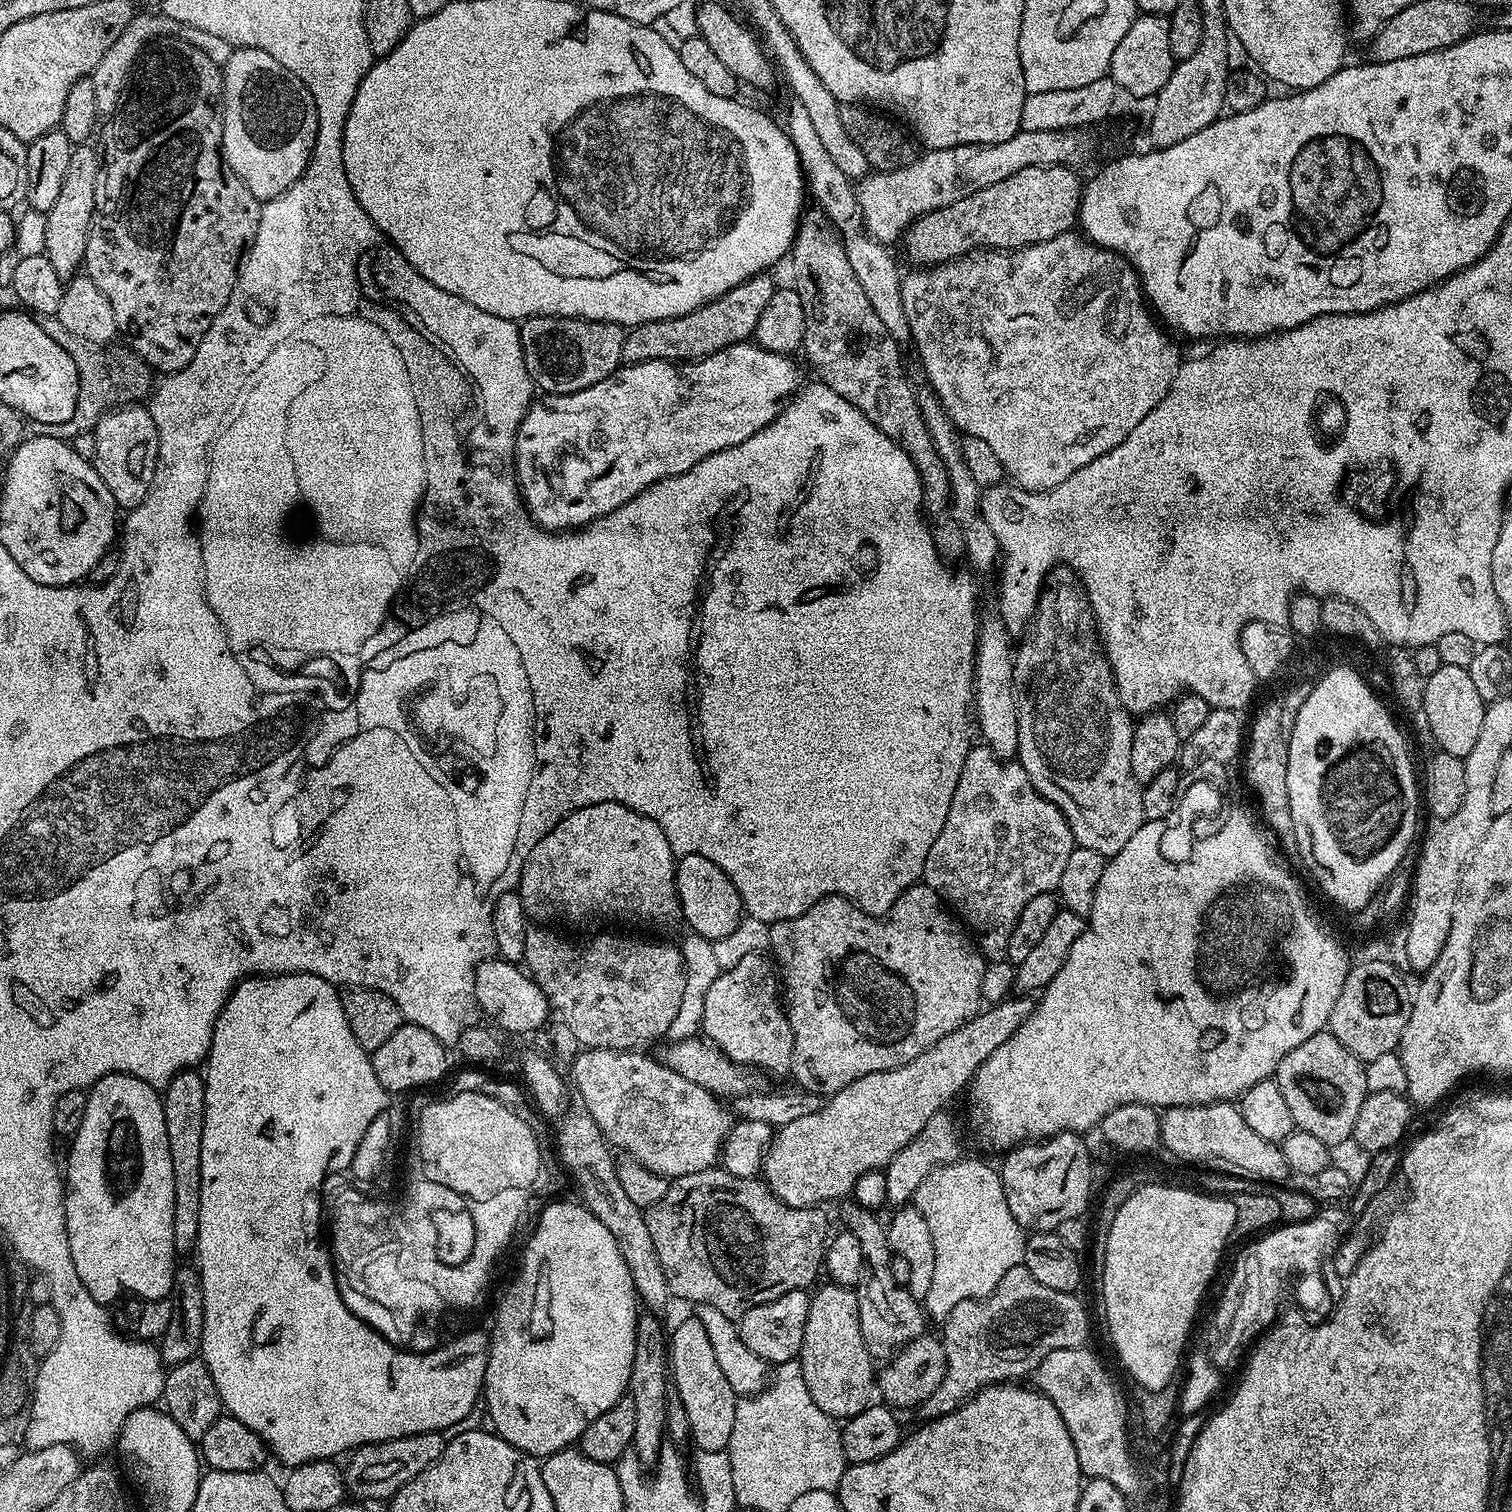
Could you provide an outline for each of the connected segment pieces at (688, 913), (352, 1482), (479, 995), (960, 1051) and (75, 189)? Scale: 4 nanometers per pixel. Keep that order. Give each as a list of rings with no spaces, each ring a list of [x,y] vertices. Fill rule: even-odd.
[[[697,852],[677,859],[676,899],[679,915],[684,915],[685,922],[692,927],[689,929],[695,935],[711,941],[731,934],[742,915],[740,895],[734,882],[730,882],[730,878],[726,878],[726,874],[718,870],[714,862],[710,862],[710,858],[702,858],[702,854]]]
[[[423,1432],[410,1434],[397,1440],[383,1440],[373,1444],[364,1444],[351,1453],[348,1468],[343,1469],[344,1486],[349,1497],[360,1502],[368,1500],[381,1500],[387,1502],[392,1499],[410,1478],[418,1478],[426,1466],[438,1462],[446,1441],[439,1432]]]
[[[489,958],[477,964],[474,974],[474,994],[476,995],[476,1007],[485,1017],[489,1016],[493,1020],[491,1023],[497,1029],[505,1028],[508,1032],[532,1032],[532,1034],[536,1034],[545,1024],[549,1023],[548,997],[523,967],[510,961]]]
[[[1016,994],[1006,1000],[1001,1000],[999,1004],[985,1007],[976,1013],[976,1016],[970,1022],[966,1022],[958,1030],[954,1030],[950,1034],[946,1034],[946,1038],[938,1038],[938,1042],[934,1042],[934,1046],[930,1046],[926,1050],[922,1050],[922,1054],[918,1054],[918,1058],[914,1058],[910,1062],[906,1062],[902,1066],[898,1066],[894,1070],[886,1070],[885,1072],[875,1072],[874,1074],[866,1074],[862,1078],[858,1078],[854,1082],[850,1082],[850,1086],[846,1086],[842,1090],[838,1090],[833,1096],[827,1097],[823,1101],[820,1109],[812,1114],[803,1115],[788,1125],[782,1125],[775,1129],[772,1141],[768,1143],[768,1148],[764,1151],[764,1162],[762,1165],[762,1179],[774,1195],[782,1202],[786,1202],[786,1206],[794,1206],[795,1208],[815,1208],[817,1206],[827,1205],[827,1200],[843,1201],[849,1195],[854,1186],[854,1182],[858,1182],[858,1178],[862,1178],[862,1174],[867,1172],[879,1172],[887,1168],[889,1162],[894,1158],[894,1154],[898,1154],[898,1150],[902,1150],[902,1146],[906,1146],[918,1134],[918,1130],[922,1130],[922,1126],[926,1126],[926,1122],[930,1122],[930,1118],[934,1118],[934,1114],[938,1114],[944,1107],[947,1100],[952,1100],[960,1091],[967,1089],[972,1083],[972,1076],[982,1066],[982,1062],[986,1062],[986,1058],[990,1058],[990,1054],[994,1054],[994,1050],[998,1050],[998,1046],[1002,1046],[1002,1042],[1006,1042],[1006,1038],[1010,1038],[1010,1034],[1014,1034],[1014,1030],[1018,1030],[1018,1026],[1022,1026],[1022,1022],[1026,1022],[1026,1018],[1030,1018],[1030,1014],[1034,1010],[1034,1004],[1027,995]]]
[[[85,142],[73,147],[70,154],[70,167],[66,170],[66,182],[62,182],[62,194],[58,194],[54,206],[46,213],[46,246],[44,255],[50,266],[58,273],[58,278],[66,282],[81,271],[86,254],[88,231],[92,225],[92,215],[96,209],[94,194],[96,183],[100,181],[102,171],[102,156],[92,149],[91,143]]]

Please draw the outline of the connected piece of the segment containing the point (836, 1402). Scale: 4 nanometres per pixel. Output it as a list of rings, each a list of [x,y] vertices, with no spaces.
[[[822,1284],[810,1296],[810,1314],[806,1314],[806,1334],[802,1334],[798,1359],[802,1378],[806,1378],[806,1390],[810,1390],[810,1398],[814,1398],[818,1410],[843,1422],[862,1414],[873,1403],[878,1392],[878,1372],[866,1350],[866,1342],[862,1342],[859,1295],[840,1284]]]

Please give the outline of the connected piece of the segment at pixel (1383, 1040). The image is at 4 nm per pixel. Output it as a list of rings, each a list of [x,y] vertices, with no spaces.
[[[1381,958],[1381,960],[1368,960],[1365,964],[1353,963],[1348,969],[1348,977],[1346,982],[1342,982],[1342,994],[1338,994],[1338,1002],[1334,1002],[1334,1010],[1330,1014],[1328,1019],[1327,1031],[1334,1034],[1334,1038],[1338,1038],[1338,1042],[1342,1042],[1342,1046],[1346,1046],[1346,1050],[1350,1050],[1362,1061],[1373,1060],[1374,1058],[1382,1058],[1382,1054],[1390,1054],[1397,1051],[1400,1046],[1400,1039],[1402,1038],[1402,1030],[1406,1030],[1406,1022],[1410,1018],[1410,1010],[1412,1009],[1412,997],[1413,993],[1408,992],[1408,984],[1400,977],[1401,969],[1397,965],[1389,962],[1387,959]]]

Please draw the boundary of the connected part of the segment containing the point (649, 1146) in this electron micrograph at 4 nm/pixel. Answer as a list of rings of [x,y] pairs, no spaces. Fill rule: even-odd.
[[[589,1048],[581,1050],[572,1060],[570,1071],[572,1071],[572,1080],[576,1083],[576,1088],[580,1091],[580,1100],[583,1111],[587,1112],[590,1118],[594,1118],[594,1122],[598,1126],[598,1130],[604,1135],[604,1139],[608,1141],[613,1149],[621,1148],[623,1155],[629,1160],[637,1160],[642,1166],[646,1166],[646,1170],[654,1170],[660,1176],[675,1178],[677,1176],[685,1176],[686,1174],[694,1174],[698,1170],[706,1170],[713,1167],[720,1159],[720,1149],[724,1145],[725,1138],[728,1137],[728,1131],[731,1130],[734,1123],[734,1116],[726,1107],[723,1108],[721,1101],[713,1096],[702,1086],[698,1086],[694,1082],[690,1082],[686,1078],[682,1078],[682,1074],[674,1074],[674,1070],[670,1070],[659,1059],[651,1060],[648,1056],[643,1056],[640,1050],[617,1050],[614,1048]]]

